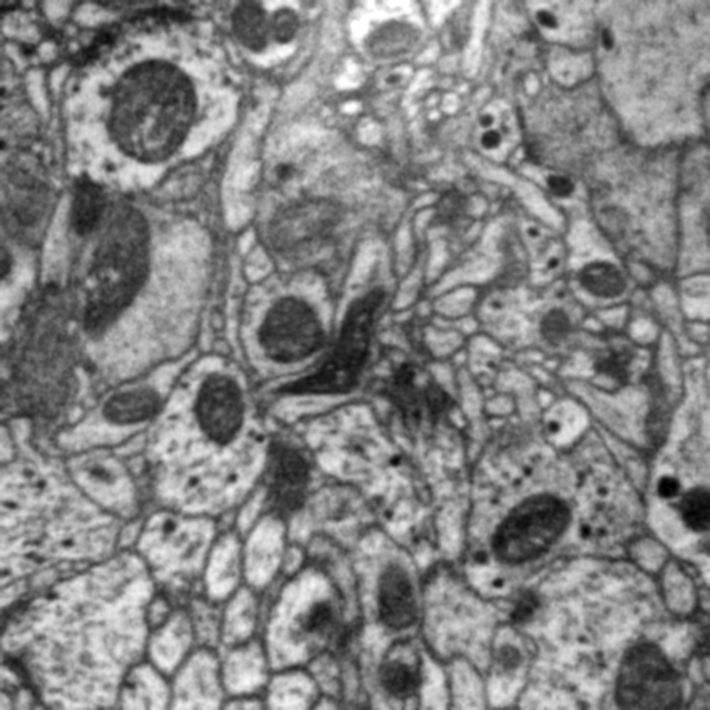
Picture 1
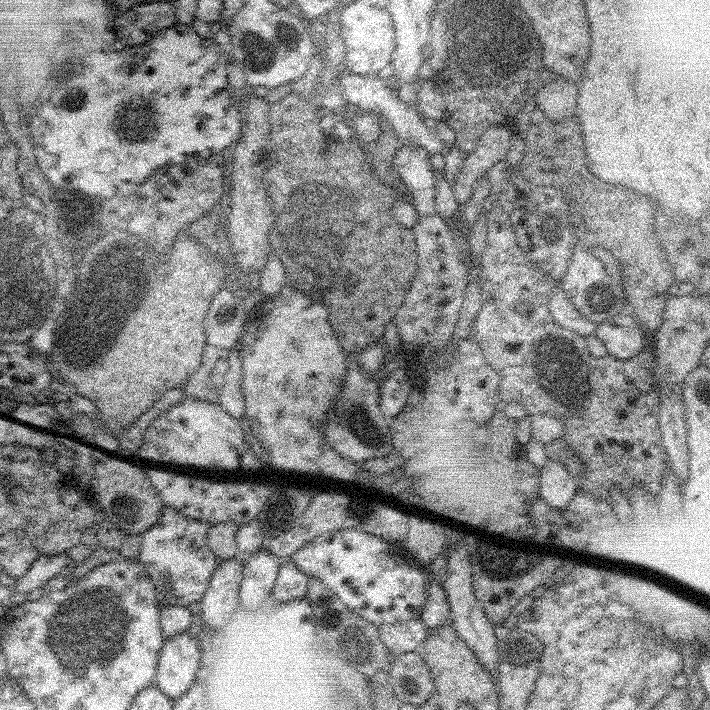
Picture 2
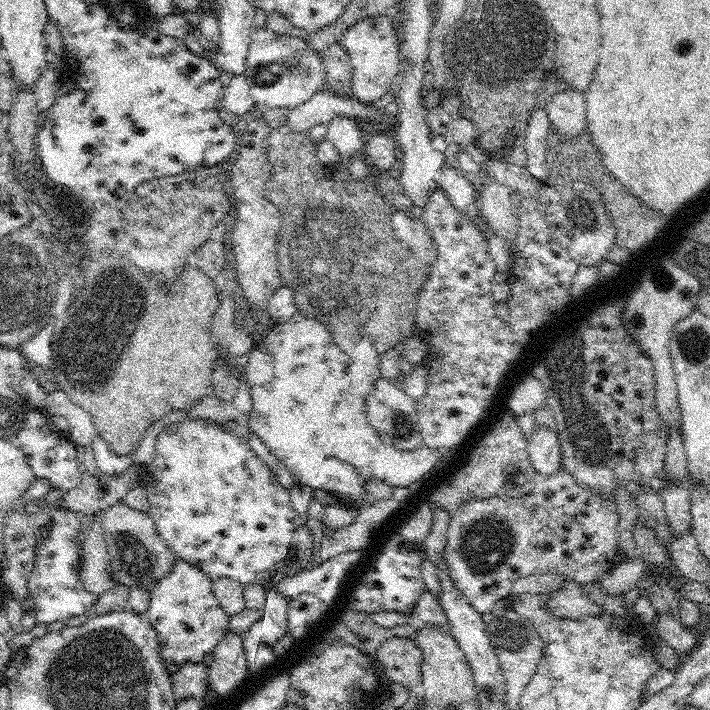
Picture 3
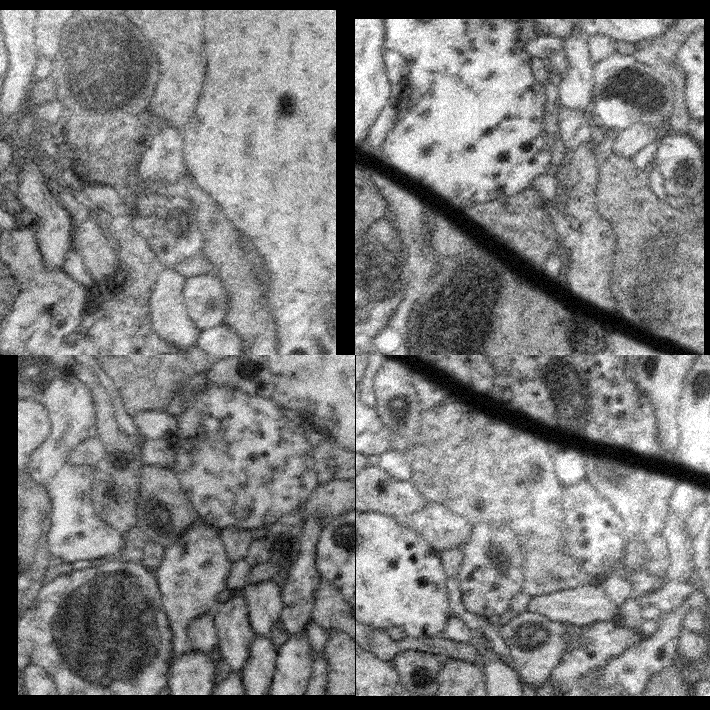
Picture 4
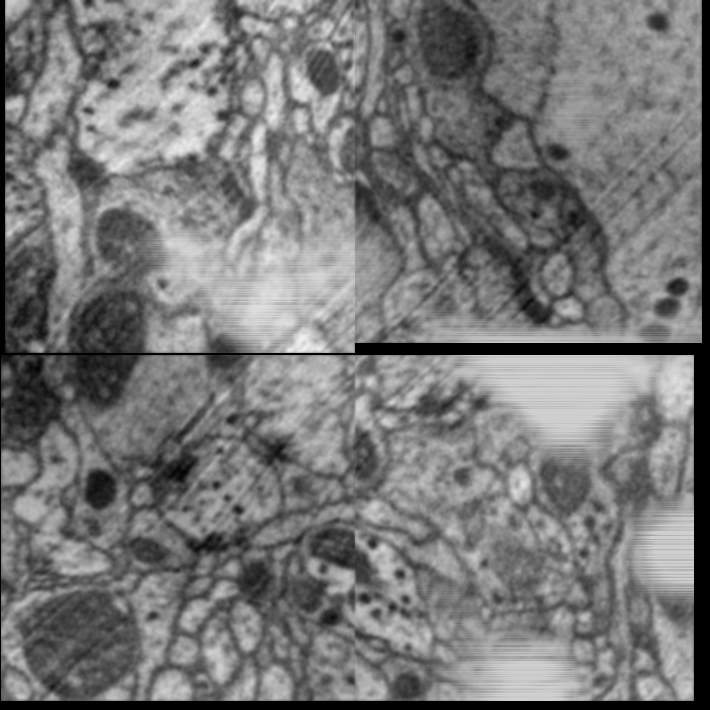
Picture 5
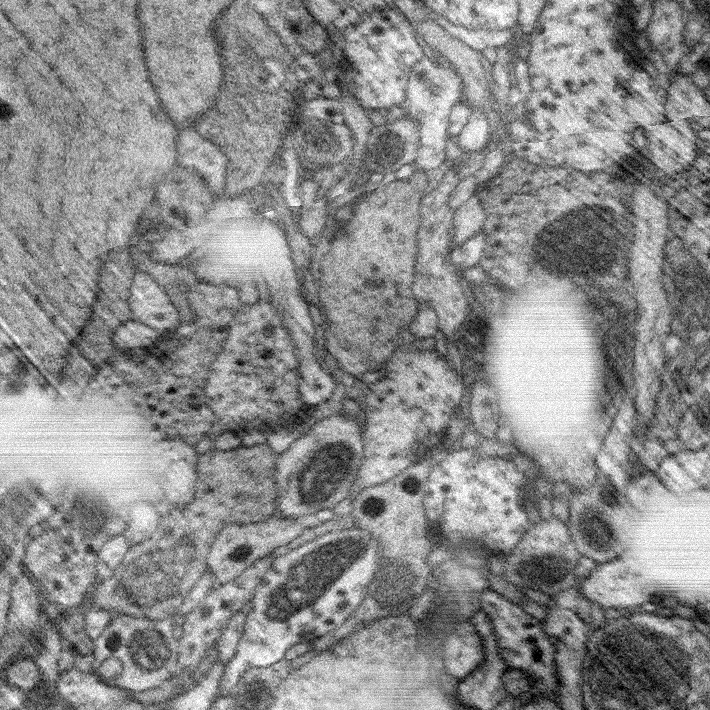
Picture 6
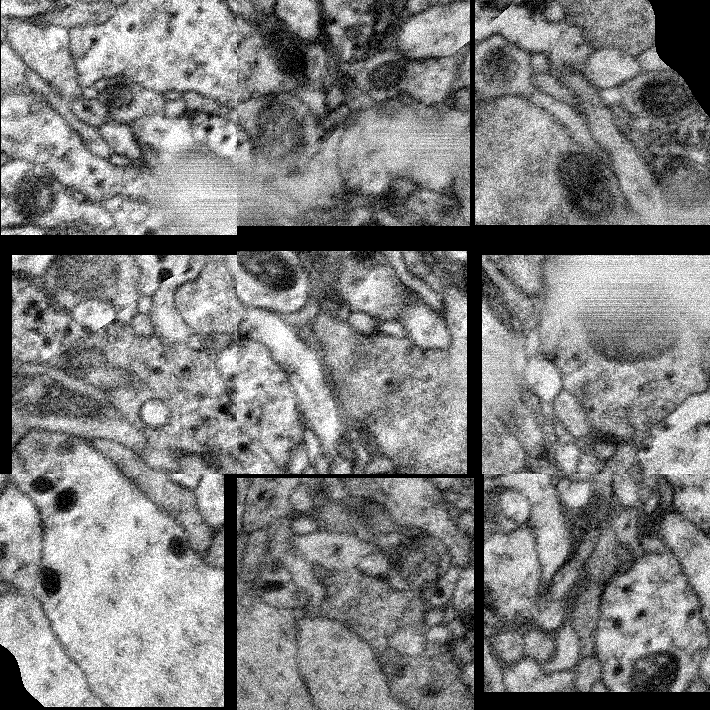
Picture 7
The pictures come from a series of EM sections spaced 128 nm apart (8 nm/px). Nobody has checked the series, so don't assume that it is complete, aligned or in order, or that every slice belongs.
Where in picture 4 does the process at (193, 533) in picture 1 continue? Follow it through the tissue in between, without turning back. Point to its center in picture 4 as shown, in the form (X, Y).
(194, 570)

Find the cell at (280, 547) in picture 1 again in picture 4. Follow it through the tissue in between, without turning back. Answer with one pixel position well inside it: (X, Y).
(264, 599)

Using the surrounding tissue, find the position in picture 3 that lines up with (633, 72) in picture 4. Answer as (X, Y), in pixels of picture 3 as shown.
(295, 59)

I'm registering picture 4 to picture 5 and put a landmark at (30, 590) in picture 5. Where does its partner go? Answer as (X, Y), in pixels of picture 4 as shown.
(55, 577)

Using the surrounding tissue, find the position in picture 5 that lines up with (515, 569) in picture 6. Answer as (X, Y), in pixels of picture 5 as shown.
(192, 559)

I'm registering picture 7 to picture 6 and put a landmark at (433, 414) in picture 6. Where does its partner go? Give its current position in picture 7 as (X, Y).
(387, 273)

